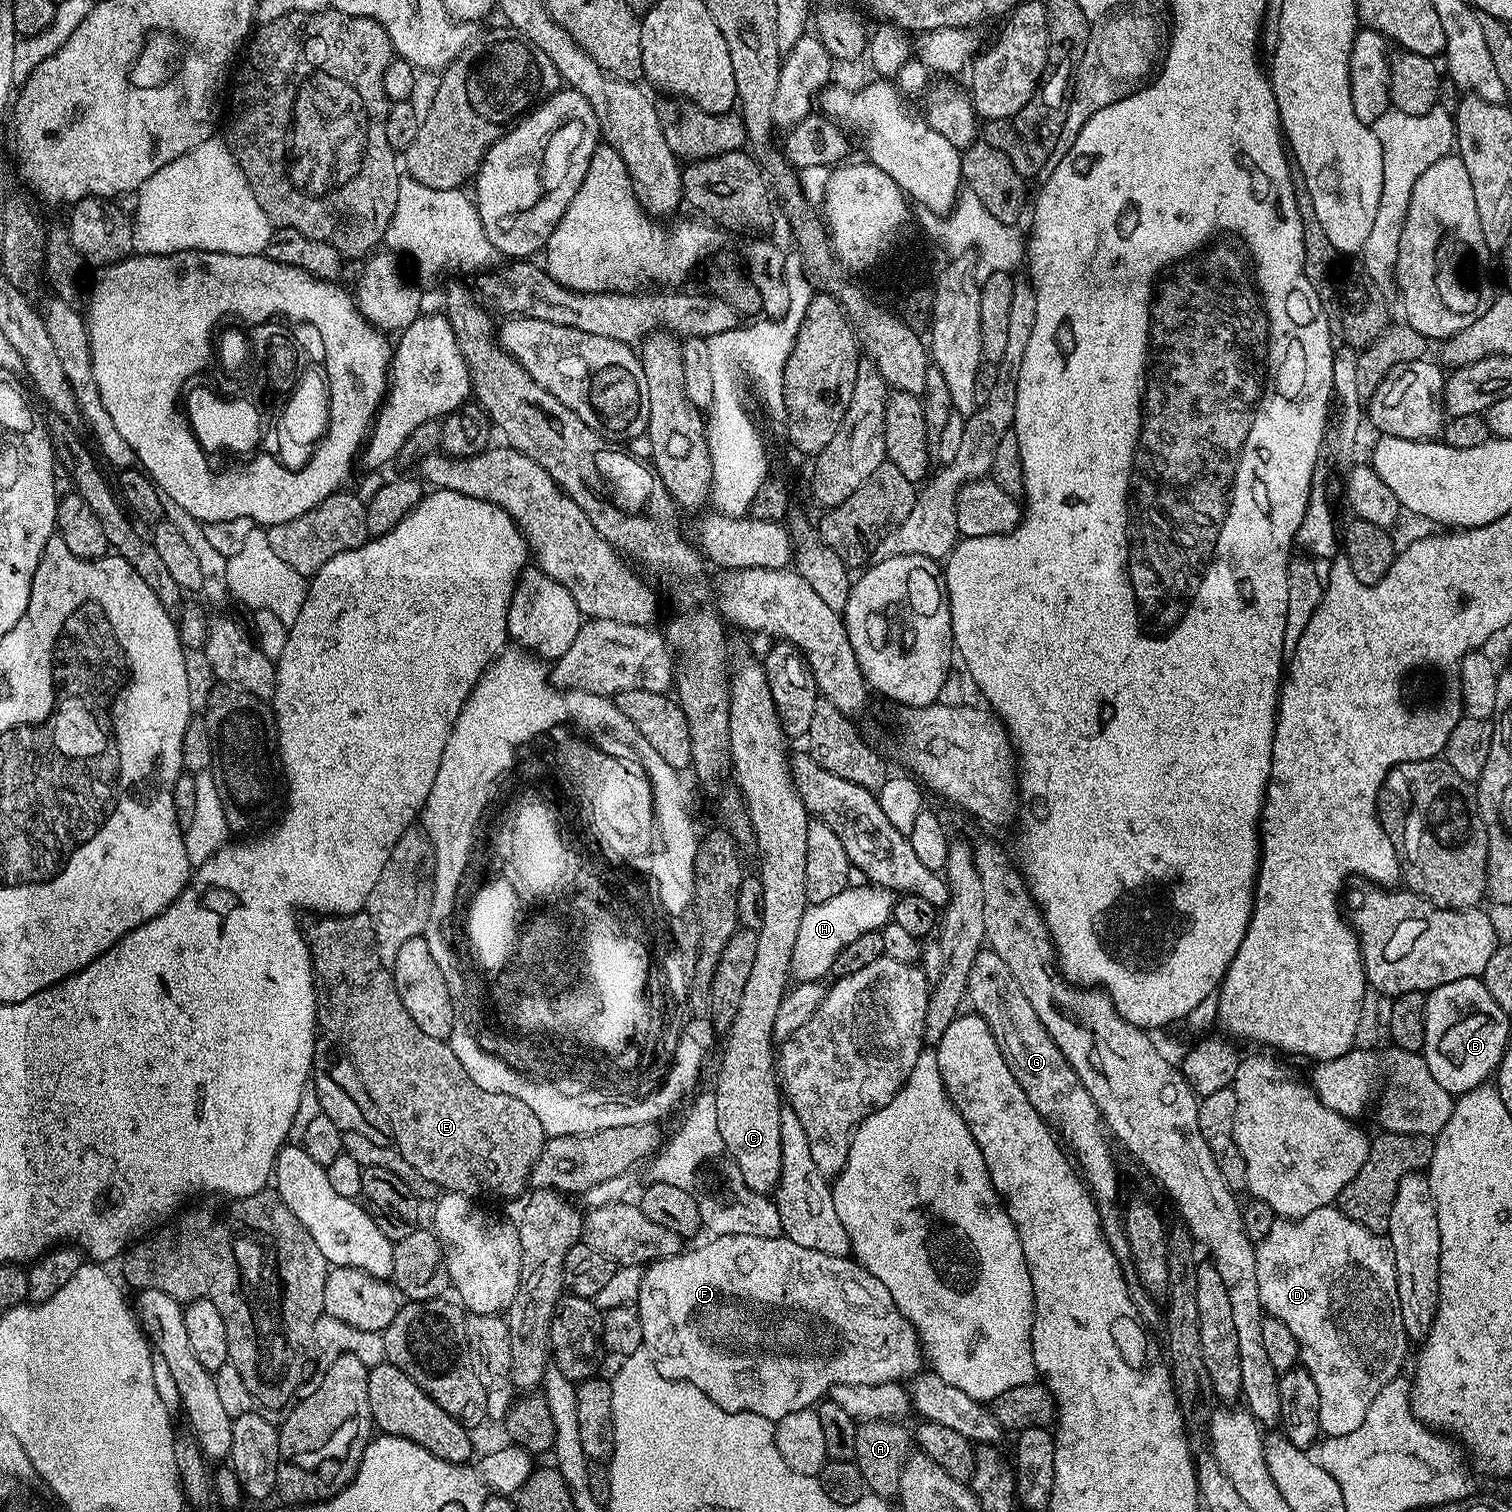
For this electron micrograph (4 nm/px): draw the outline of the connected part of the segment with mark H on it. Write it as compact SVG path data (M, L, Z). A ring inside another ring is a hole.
M875 886L849 887L842 894L834 894L827 902L809 904L806 914L802 914L802 927L798 929L798 939L794 942L794 958L791 975L797 981L823 981L824 975L832 972L838 954L854 938L864 932L878 932L892 919L893 893L887 888Z

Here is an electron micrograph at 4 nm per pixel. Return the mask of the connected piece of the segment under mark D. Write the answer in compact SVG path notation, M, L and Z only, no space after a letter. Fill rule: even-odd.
M1329 1206L1319 1208L1310 1214L1306 1214L1297 1220L1277 1219L1270 1230L1270 1234L1255 1245L1258 1268L1258 1291L1261 1295L1261 1306L1269 1316L1286 1322L1286 1327L1298 1338L1300 1343L1300 1364L1314 1378L1314 1386L1318 1386L1318 1422L1324 1436L1337 1436L1338 1434L1350 1434L1350 1430L1358 1430L1362 1426L1362 1418L1366 1418L1366 1410L1370 1410L1370 1402L1378 1395L1378 1390L1386 1386L1396 1376L1401 1375L1404 1364L1404 1355L1408 1352L1410 1341L1406 1330L1402 1326L1402 1310L1398 1306L1398 1278L1394 1266L1394 1250L1387 1235L1371 1232L1367 1223L1359 1219L1347 1216L1340 1212L1339 1207Z

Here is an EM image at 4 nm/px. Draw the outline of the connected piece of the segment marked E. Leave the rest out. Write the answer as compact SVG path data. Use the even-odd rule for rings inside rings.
M361 910L352 916L321 915L313 920L316 921L309 928L306 928L306 939L312 955L312 973L316 975L316 1023L323 1031L325 1028L329 1032L329 1034L327 1033L329 1037L337 1036L340 1039L341 1045L339 1044L339 1047L352 1061L354 1070L358 1070L358 1078L362 1078L362 1086L366 1086L366 1094L370 1094L370 1098L374 1098L374 1106L378 1106L378 1110L384 1115L386 1122L390 1122L392 1138L395 1147L402 1154L402 1158L406 1158L406 1162L410 1162L410 1166L414 1166L414 1170L418 1170L418 1174L422 1174L422 1178L434 1182L445 1192L461 1192L464 1196L473 1198L501 1196L502 1199L508 1200L511 1196L518 1195L524 1187L527 1189L530 1184L532 1167L534 1162L538 1162L538 1156L542 1154L546 1139L537 1115L518 1098L510 1097L509 1094L479 1089L467 1076L466 1070L462 1068L462 1064L455 1057L454 1050L451 1049L448 1042L438 1038L430 1038L430 1034L422 1034L422 1030L418 1030L414 1018L410 1018L406 1006L402 1006L402 998L398 998L398 990L395 982L392 981L391 971L384 968L378 958L374 926L367 911Z

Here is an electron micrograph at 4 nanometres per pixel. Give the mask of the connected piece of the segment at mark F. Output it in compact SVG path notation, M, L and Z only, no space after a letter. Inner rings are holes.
M743 1234L713 1235L709 1240L709 1244L704 1244L693 1252L684 1250L679 1256L655 1260L643 1269L641 1289L638 1290L634 1307L642 1318L644 1348L652 1353L655 1360L654 1367L667 1380L681 1380L684 1384L701 1384L707 1389L706 1395L719 1408L724 1408L727 1412L758 1414L762 1418L775 1422L786 1418L786 1414L794 1414L794 1410L806 1410L819 1404L836 1384L878 1386L908 1382L925 1367L926 1360L916 1353L916 1341L912 1329L909 1328L904 1316L897 1311L894 1301L889 1299L889 1291L886 1290L884 1282L874 1278L874 1274L867 1272L861 1264L856 1263L855 1259L847 1255L835 1256L806 1249L788 1240L785 1235L774 1238L750 1237Z

